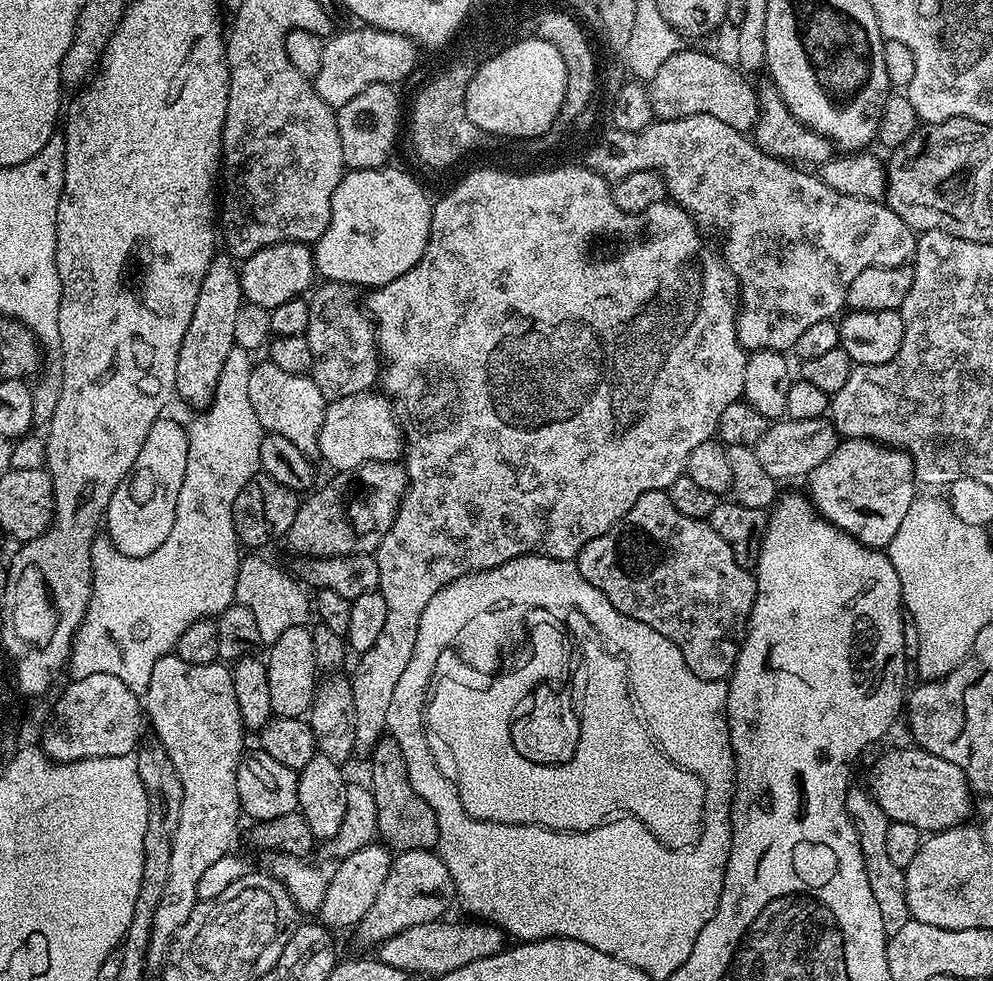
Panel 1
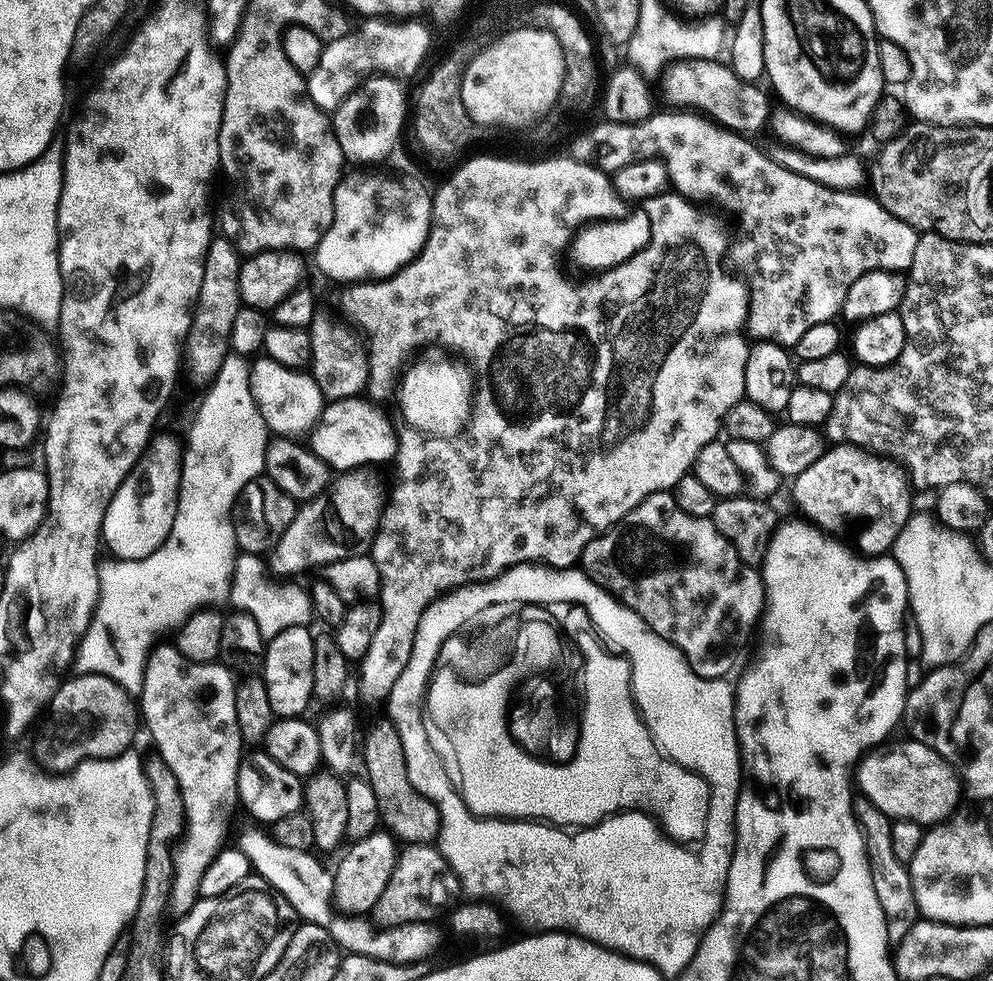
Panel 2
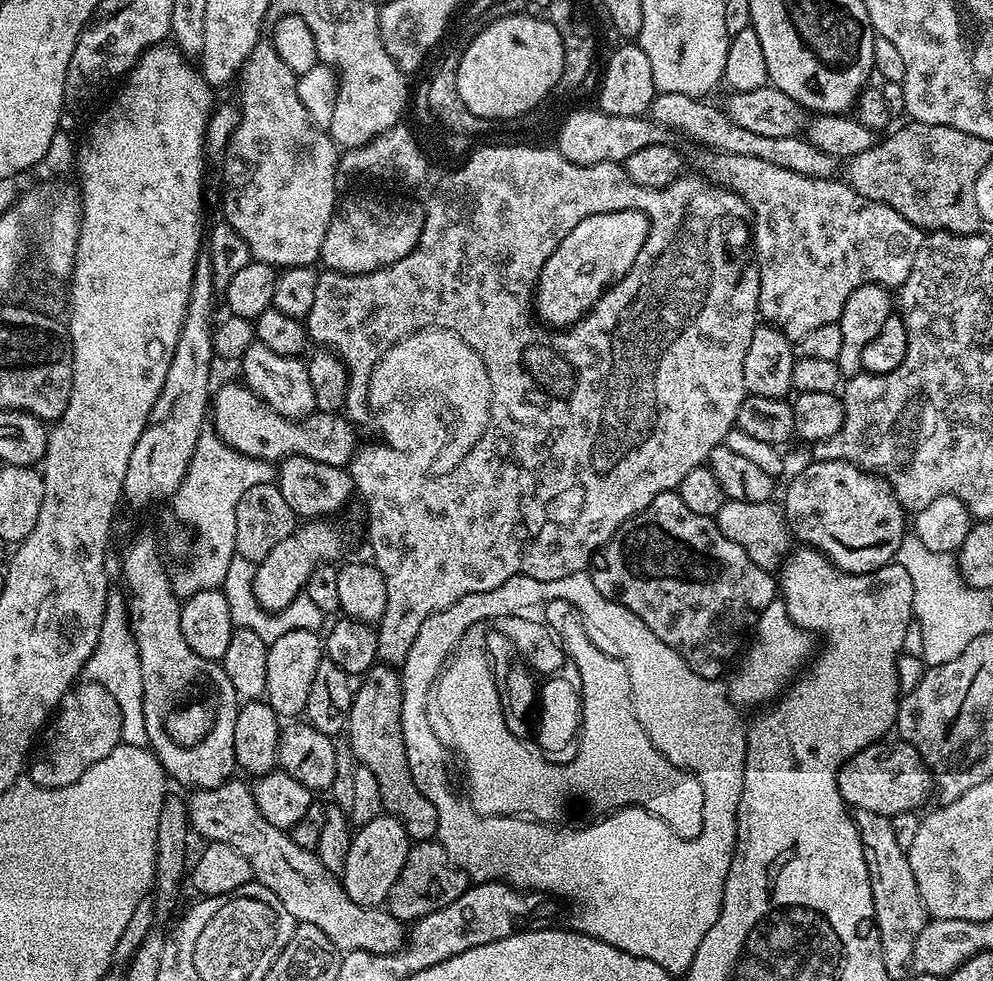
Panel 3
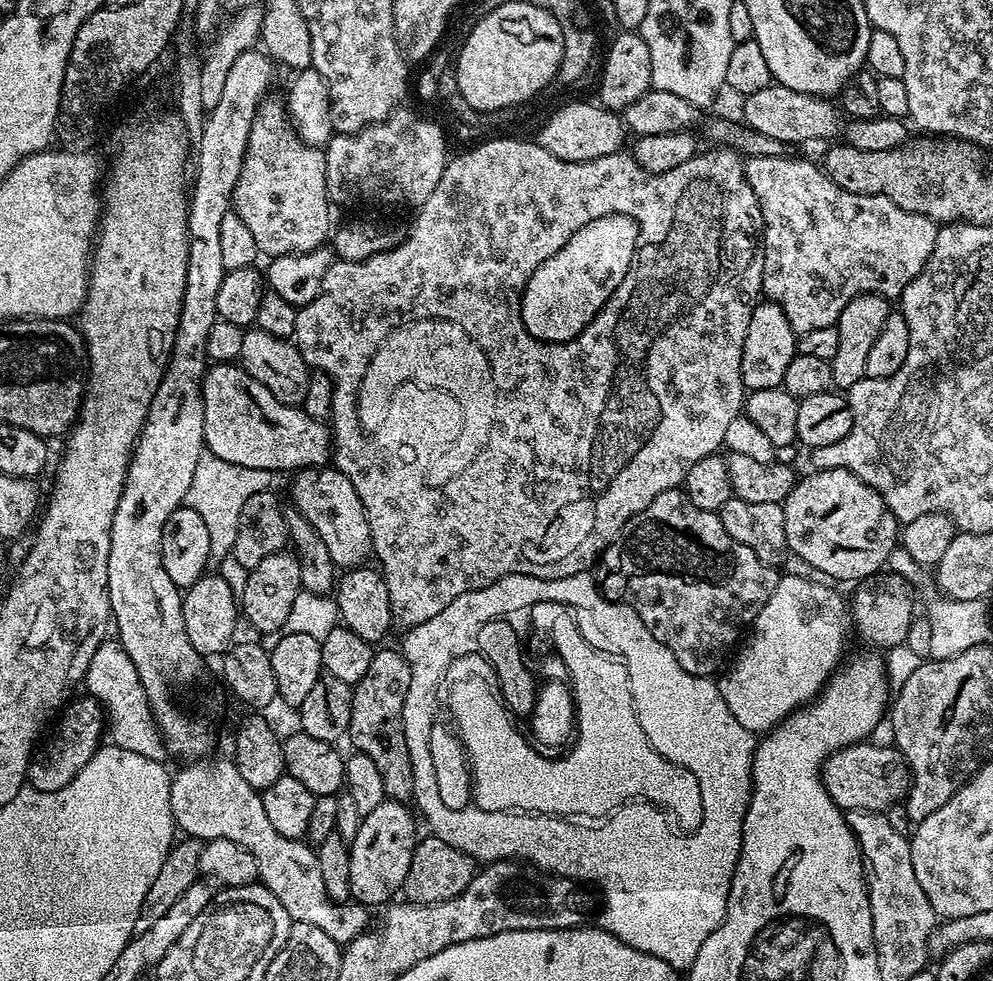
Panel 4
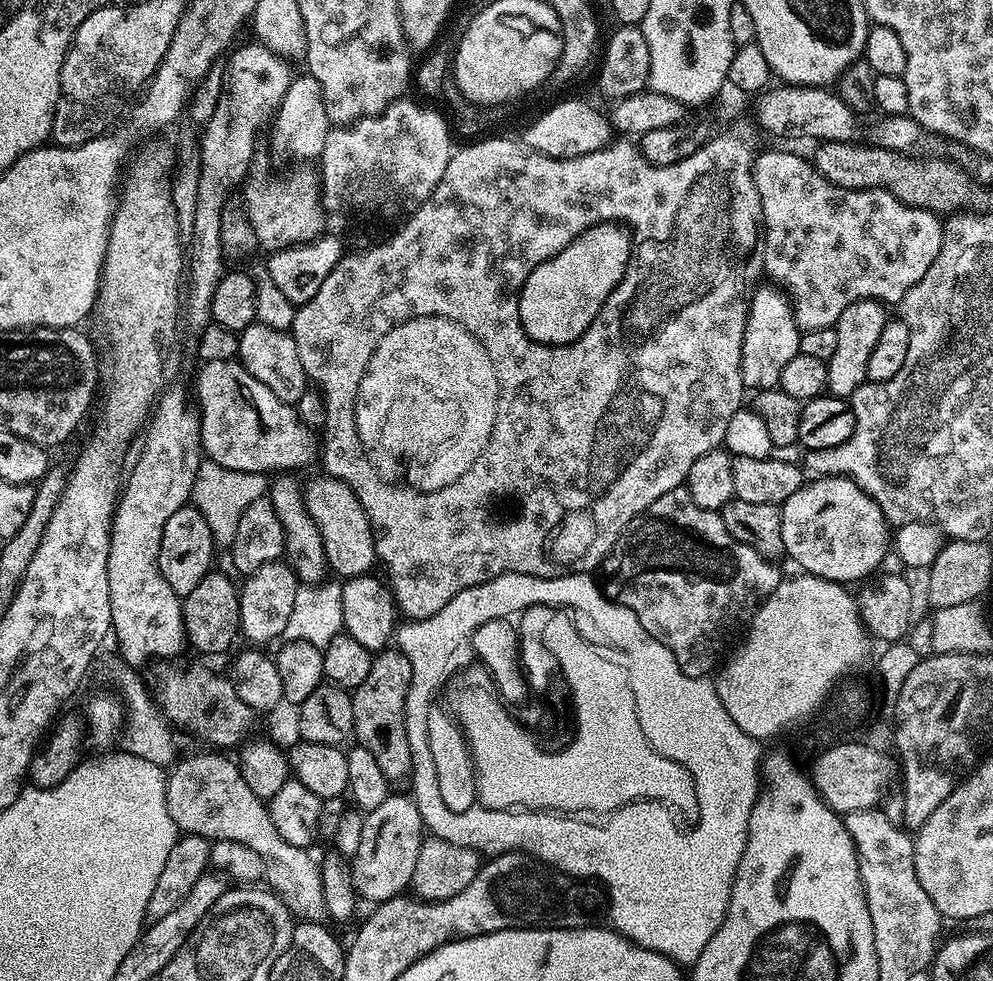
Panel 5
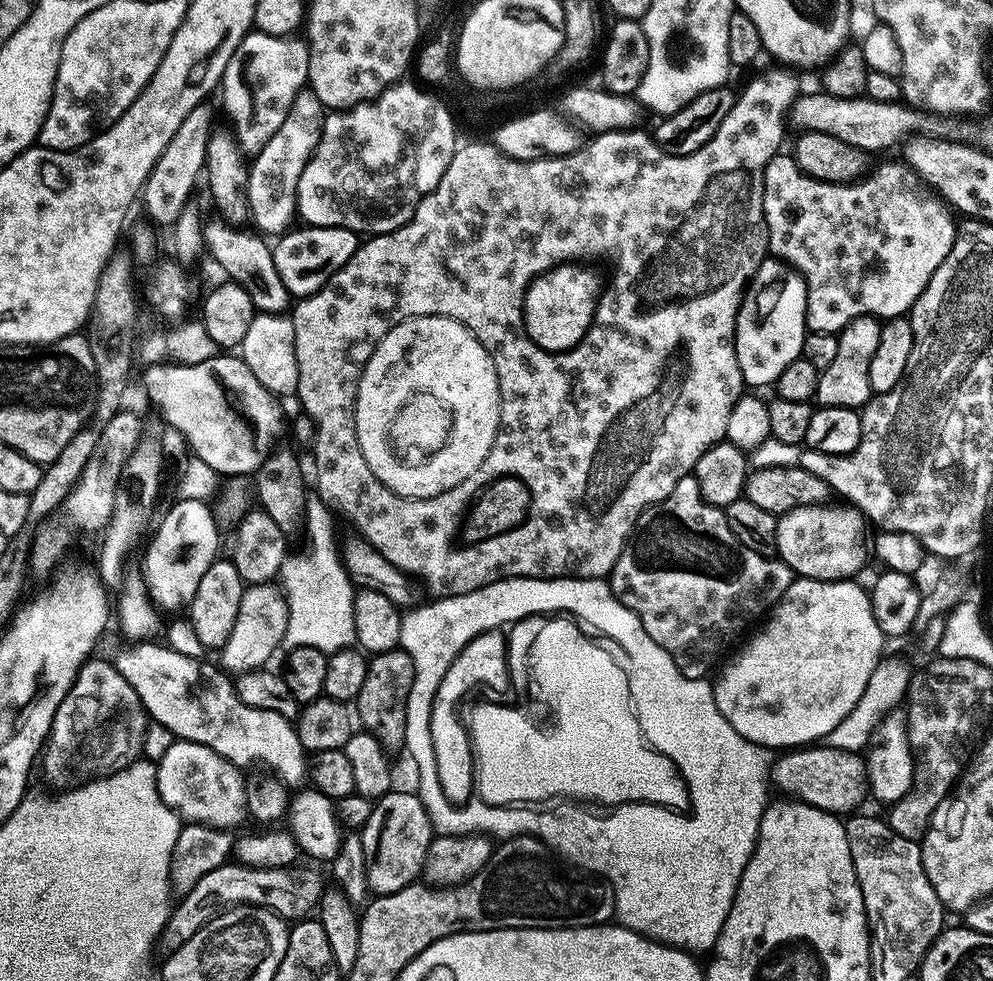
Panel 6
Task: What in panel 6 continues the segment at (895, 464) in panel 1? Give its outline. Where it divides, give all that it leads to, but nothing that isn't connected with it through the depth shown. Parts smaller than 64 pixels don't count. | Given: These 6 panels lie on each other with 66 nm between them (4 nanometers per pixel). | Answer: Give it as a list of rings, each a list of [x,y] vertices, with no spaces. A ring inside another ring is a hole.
[[[844,502],[810,504],[791,508],[776,522],[776,556],[797,577],[805,580],[847,580],[870,560],[870,548],[864,545],[869,525],[865,513]]]

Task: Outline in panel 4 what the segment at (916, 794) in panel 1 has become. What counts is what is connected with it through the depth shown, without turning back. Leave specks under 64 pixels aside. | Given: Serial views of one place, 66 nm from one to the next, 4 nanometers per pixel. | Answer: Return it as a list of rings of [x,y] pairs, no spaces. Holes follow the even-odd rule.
[[[873,742],[851,744],[833,752],[824,761],[822,779],[833,802],[842,810],[861,808],[867,812],[884,812],[907,797],[910,787],[908,763],[895,746],[883,748]]]

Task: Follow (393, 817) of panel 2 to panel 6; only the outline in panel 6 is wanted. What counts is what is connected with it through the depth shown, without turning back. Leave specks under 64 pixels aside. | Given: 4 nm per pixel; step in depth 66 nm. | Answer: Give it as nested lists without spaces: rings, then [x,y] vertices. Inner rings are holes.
[[[399,647],[388,652],[377,652],[368,661],[366,682],[362,682],[362,690],[356,695],[354,712],[362,723],[363,731],[369,732],[384,747],[384,751],[395,754],[405,747],[406,710],[410,698],[410,686],[414,686],[414,662],[410,654]]]

